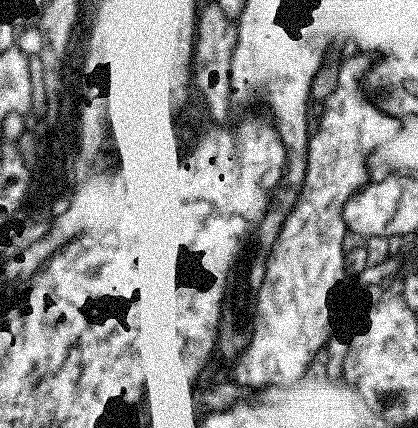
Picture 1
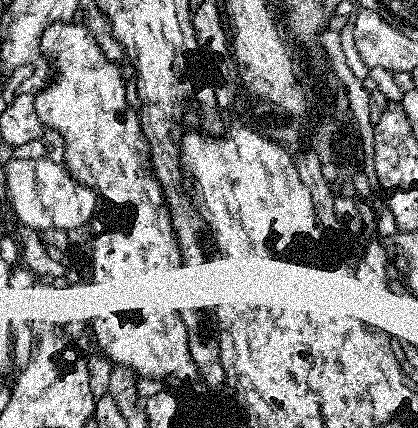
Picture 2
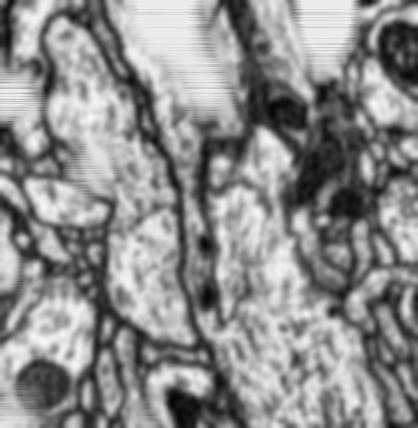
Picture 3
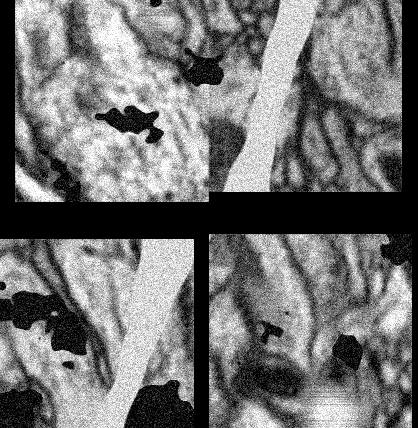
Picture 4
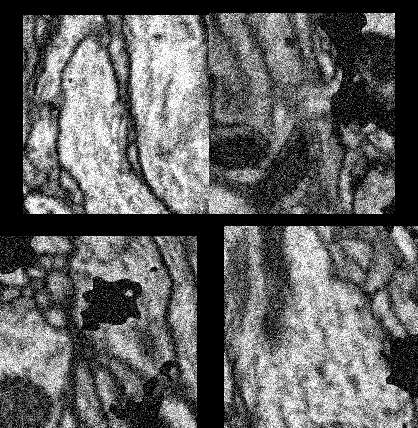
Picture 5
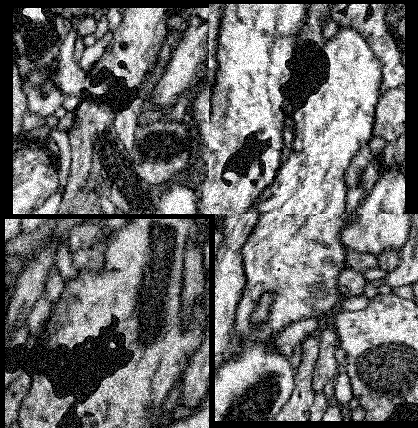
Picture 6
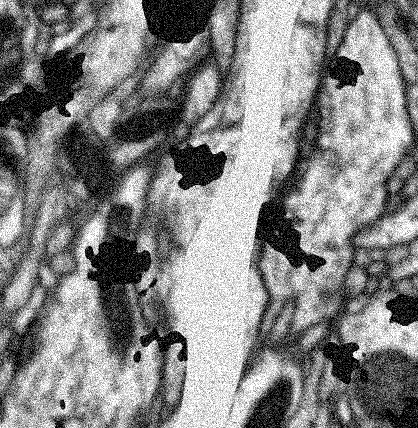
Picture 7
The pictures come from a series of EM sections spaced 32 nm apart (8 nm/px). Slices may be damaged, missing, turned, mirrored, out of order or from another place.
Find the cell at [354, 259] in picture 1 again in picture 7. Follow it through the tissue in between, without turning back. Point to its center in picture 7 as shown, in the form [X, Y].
[356, 280]

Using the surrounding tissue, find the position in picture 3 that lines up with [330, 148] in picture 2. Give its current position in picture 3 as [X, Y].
[331, 201]

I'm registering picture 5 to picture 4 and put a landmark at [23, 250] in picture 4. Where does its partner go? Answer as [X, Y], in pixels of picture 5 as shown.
[101, 40]

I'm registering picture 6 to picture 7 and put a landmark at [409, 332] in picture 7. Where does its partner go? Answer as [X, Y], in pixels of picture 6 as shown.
[413, 327]

